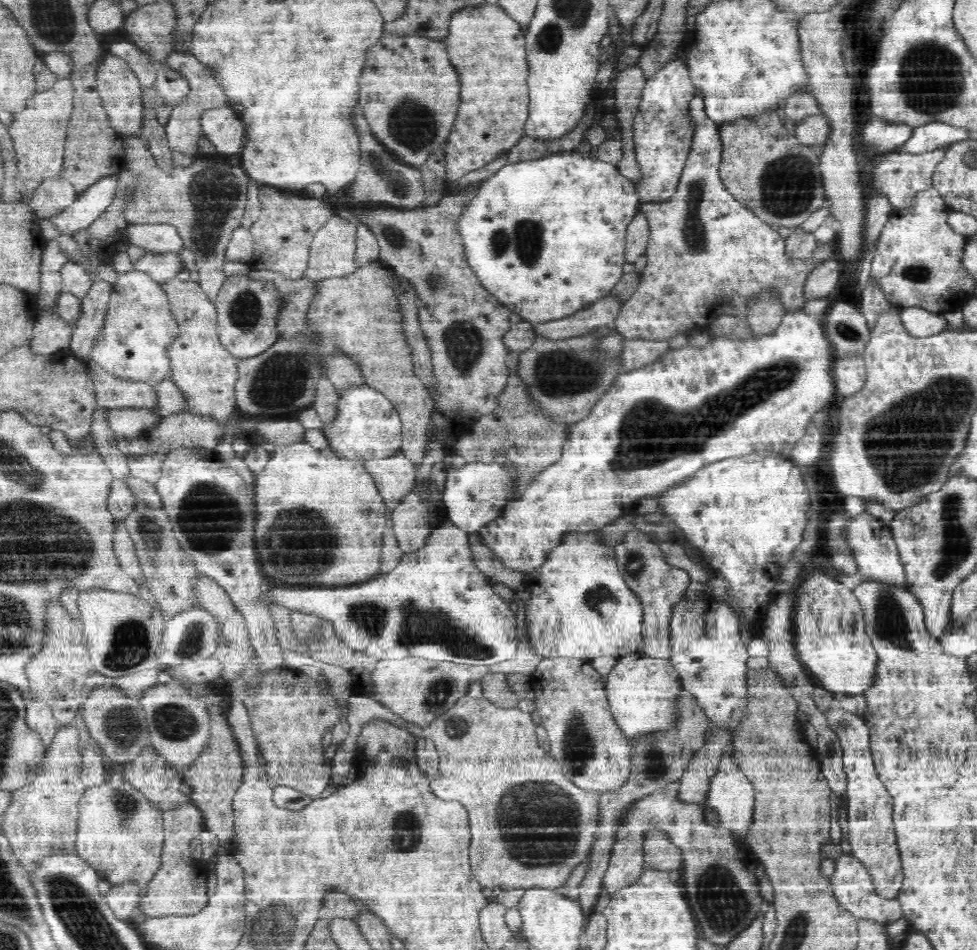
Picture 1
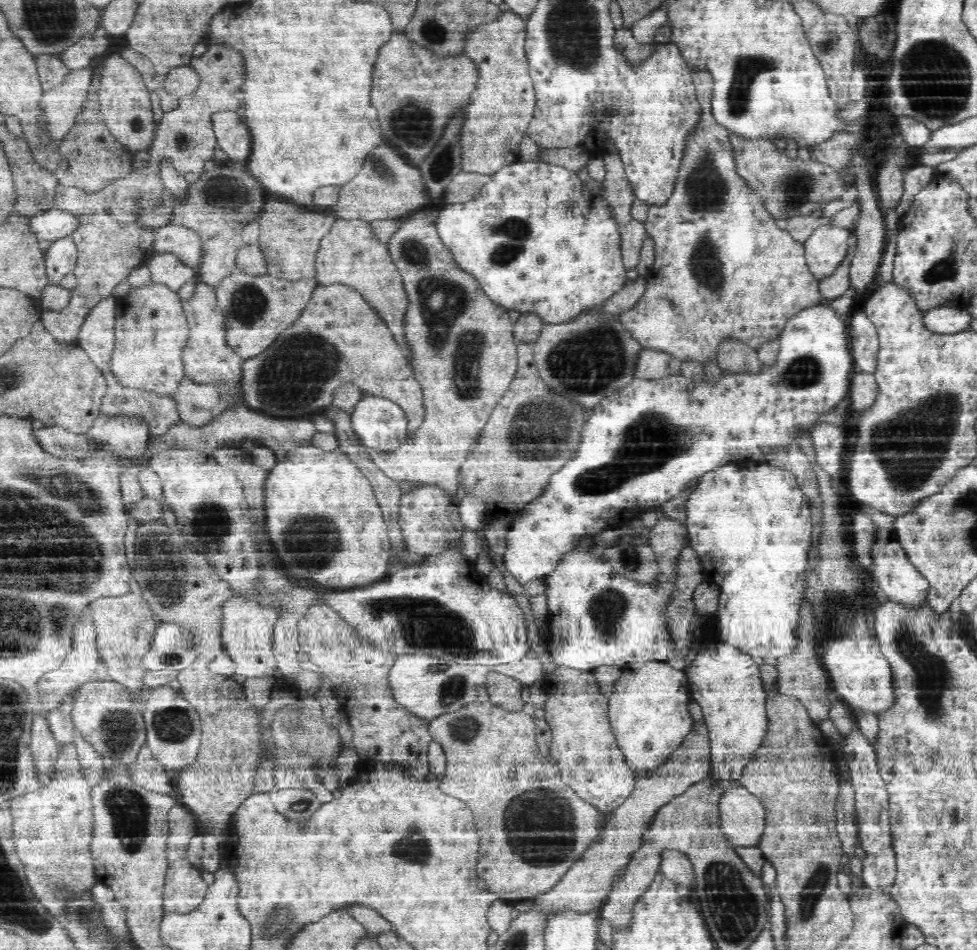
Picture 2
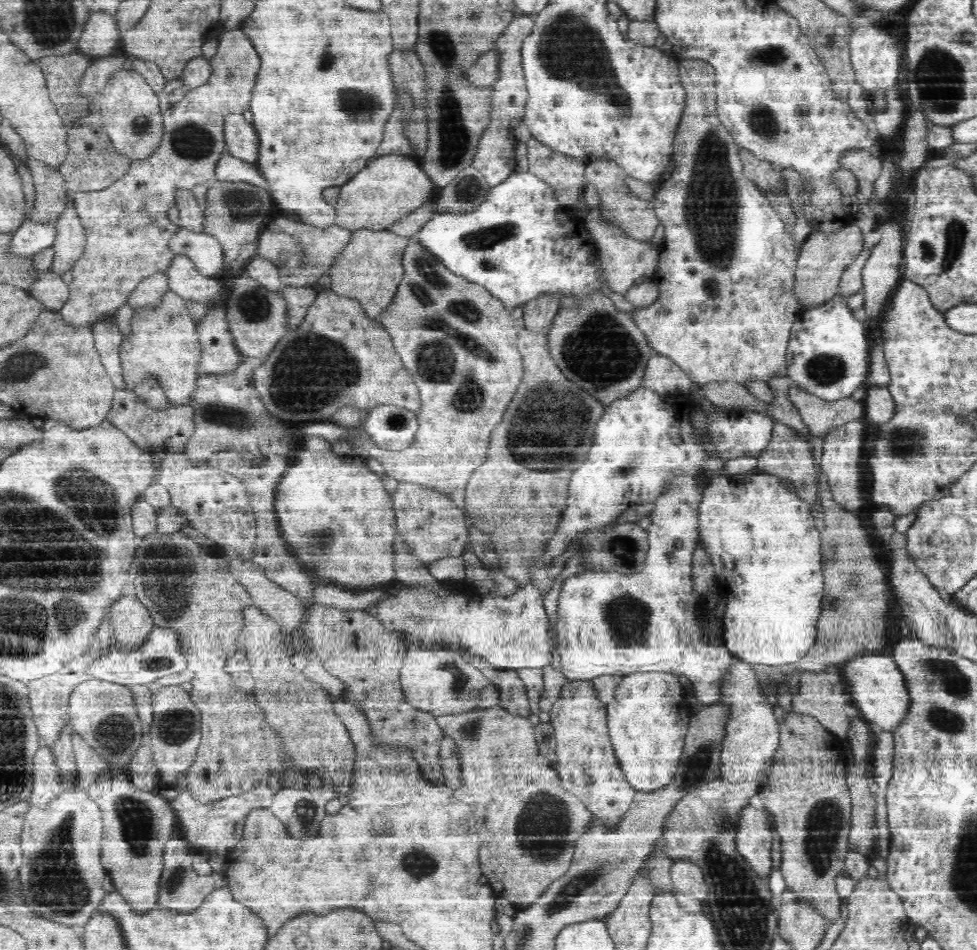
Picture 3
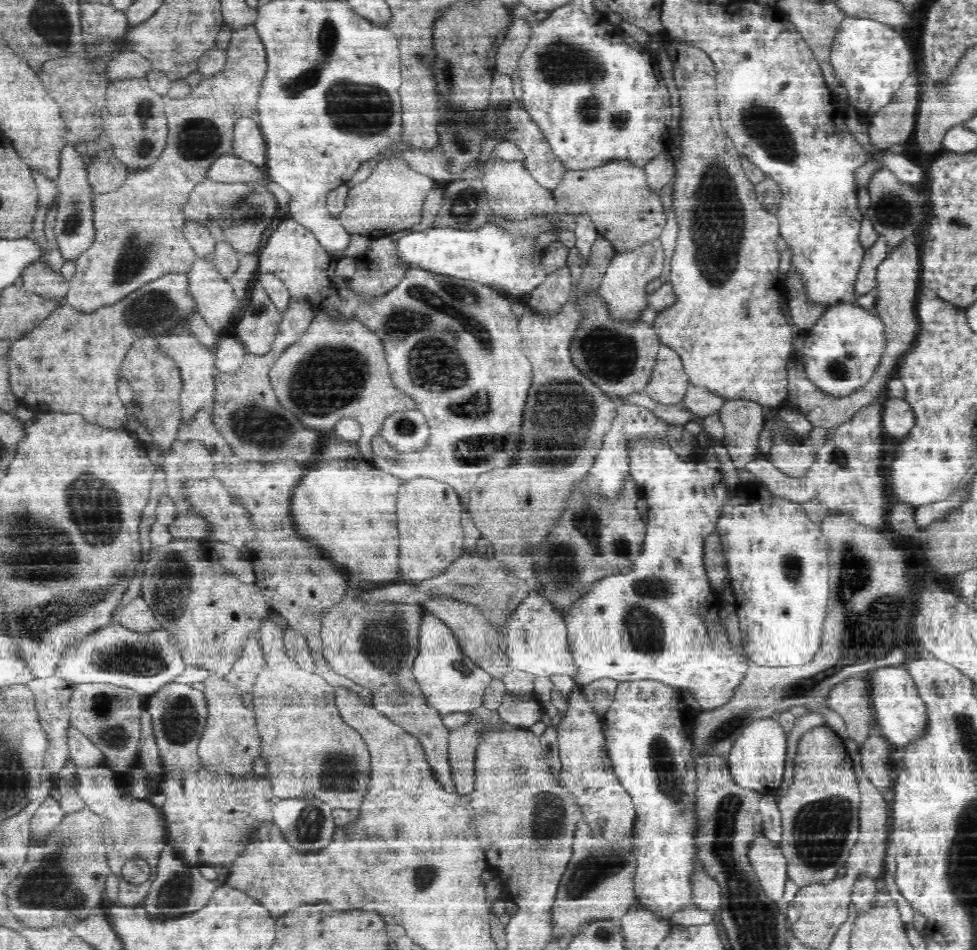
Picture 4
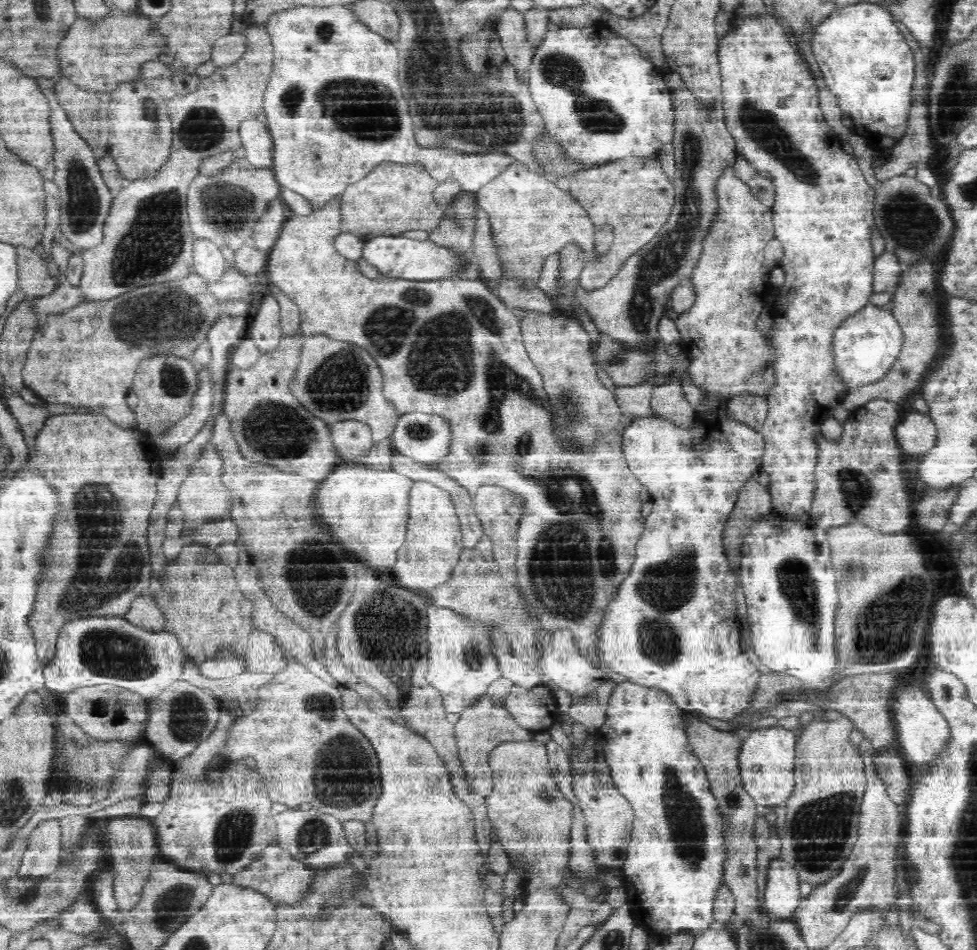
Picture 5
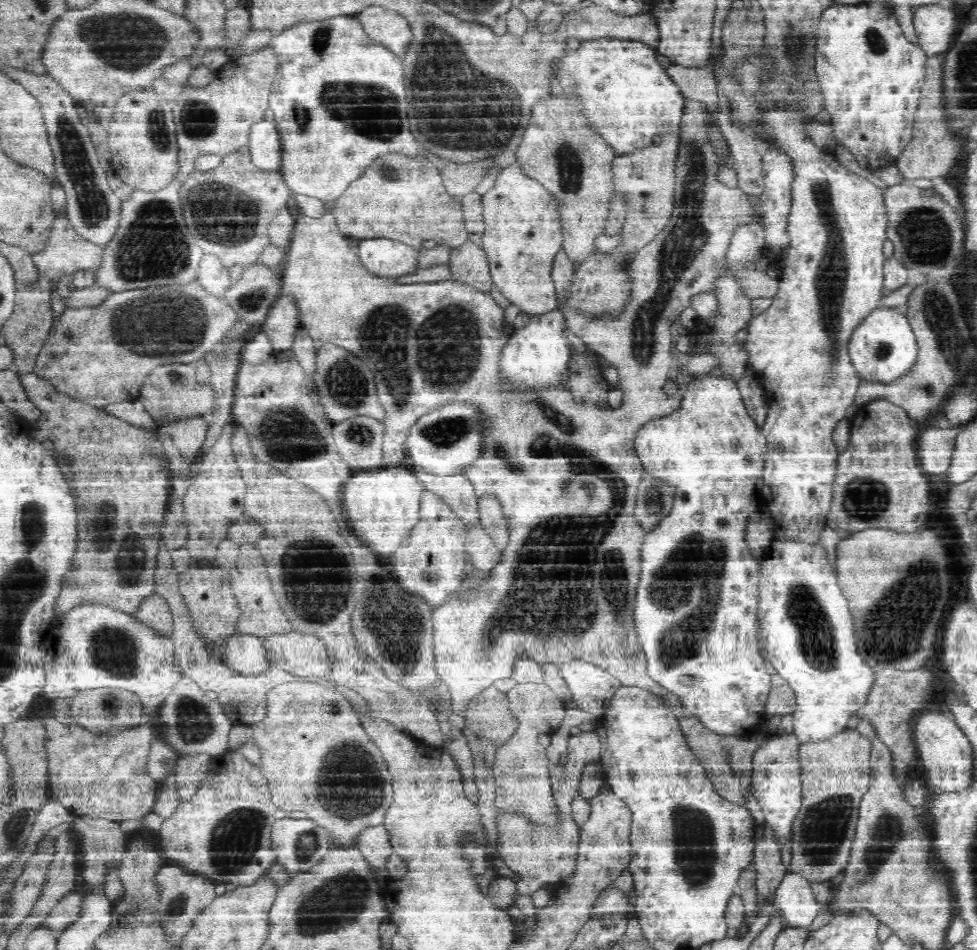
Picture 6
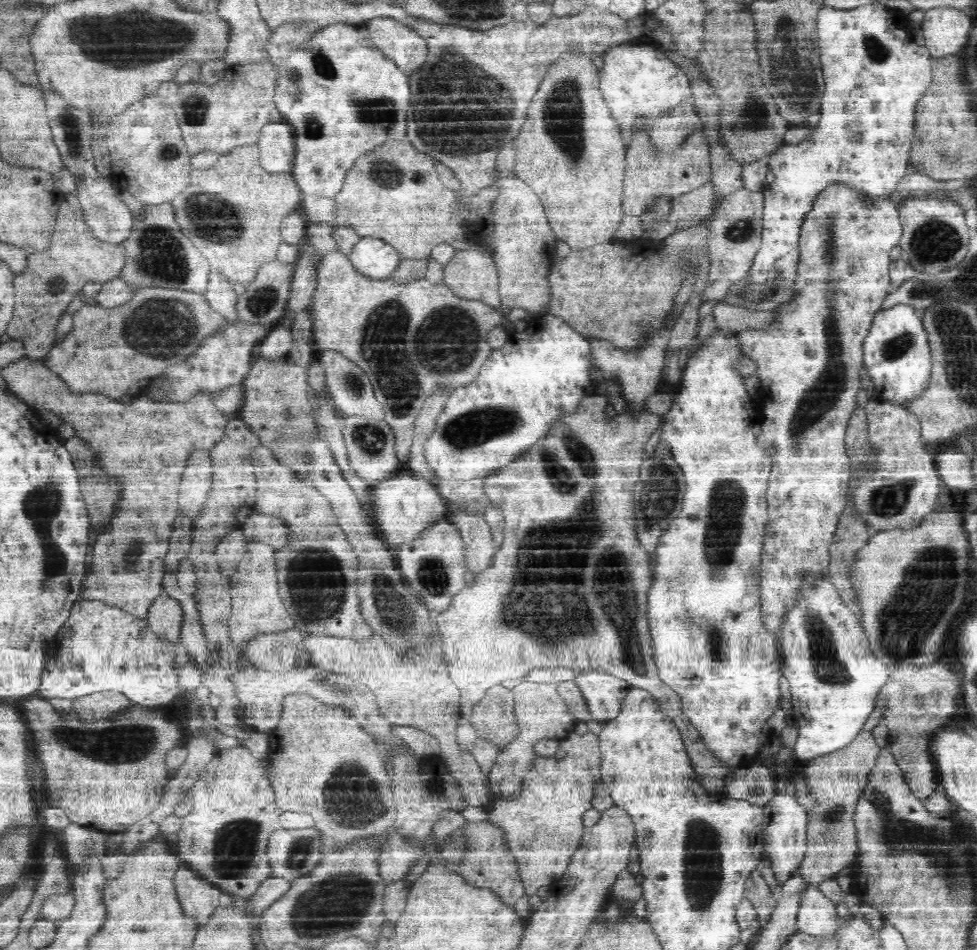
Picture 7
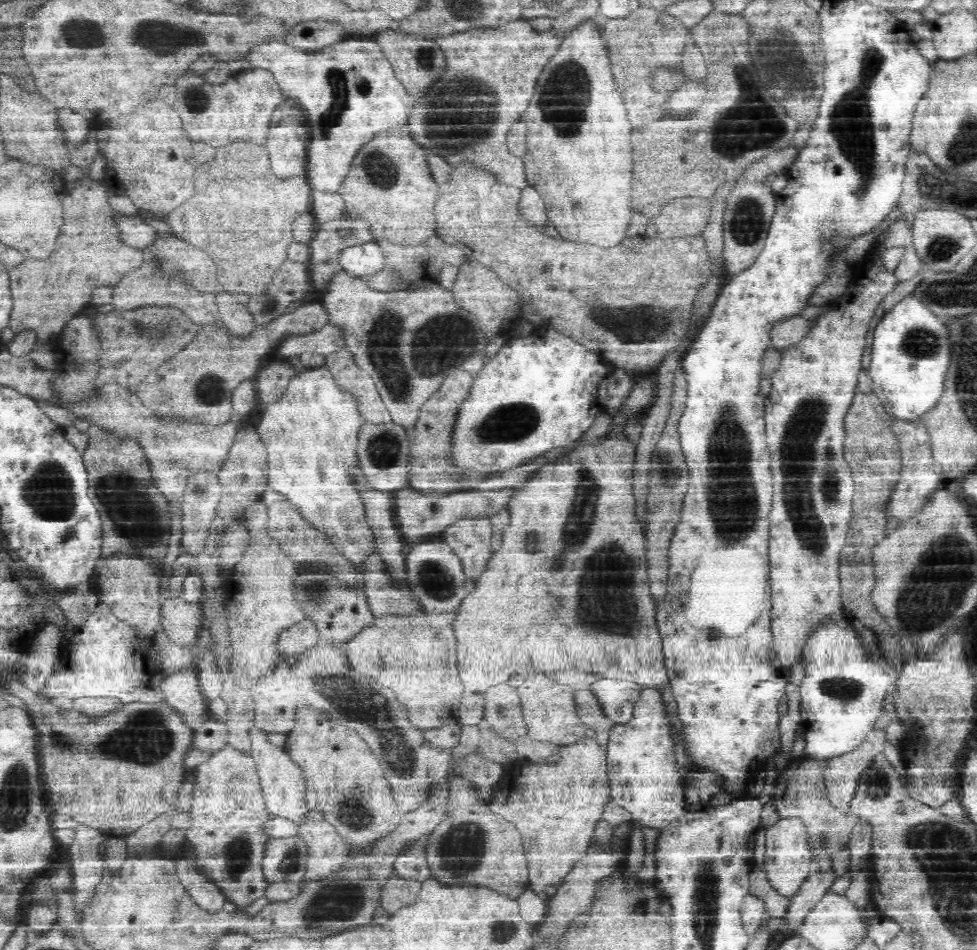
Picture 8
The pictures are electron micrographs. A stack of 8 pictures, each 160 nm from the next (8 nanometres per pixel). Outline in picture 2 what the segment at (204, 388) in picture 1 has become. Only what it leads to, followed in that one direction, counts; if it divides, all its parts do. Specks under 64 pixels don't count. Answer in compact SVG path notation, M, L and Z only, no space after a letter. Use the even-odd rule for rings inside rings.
M205 283L197 284L198 290L191 301L183 301L190 323L189 345L183 354L184 368L187 378L195 382L228 382L232 385L240 383L243 375L243 359L227 341L227 326L223 311L218 306L216 288Z

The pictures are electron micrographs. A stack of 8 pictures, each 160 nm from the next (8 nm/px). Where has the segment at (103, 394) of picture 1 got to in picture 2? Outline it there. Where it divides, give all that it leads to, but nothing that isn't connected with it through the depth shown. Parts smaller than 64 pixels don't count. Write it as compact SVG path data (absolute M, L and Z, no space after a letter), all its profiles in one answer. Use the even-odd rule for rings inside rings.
M104 372L107 379L108 390L101 404L101 414L110 418L134 420L144 423L151 437L163 439L167 437L176 426L182 426L183 418L179 413L178 401L174 397L163 397L146 389L129 389L122 386L112 372Z

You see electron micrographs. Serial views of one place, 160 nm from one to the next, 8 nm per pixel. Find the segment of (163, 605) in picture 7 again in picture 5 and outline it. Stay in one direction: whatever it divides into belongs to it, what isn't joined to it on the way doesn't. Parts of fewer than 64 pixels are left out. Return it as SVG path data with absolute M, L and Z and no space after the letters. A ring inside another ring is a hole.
M151 593L138 597L124 616L135 626L155 632L164 631L168 621L164 611L158 606L158 602Z

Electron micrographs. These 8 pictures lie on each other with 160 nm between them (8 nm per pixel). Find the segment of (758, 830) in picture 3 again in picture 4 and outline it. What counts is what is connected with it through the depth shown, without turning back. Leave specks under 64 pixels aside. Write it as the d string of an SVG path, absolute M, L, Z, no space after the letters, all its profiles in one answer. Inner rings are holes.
M757 837L749 855L764 894L773 904L780 902L789 879L788 861L782 849L768 838Z

